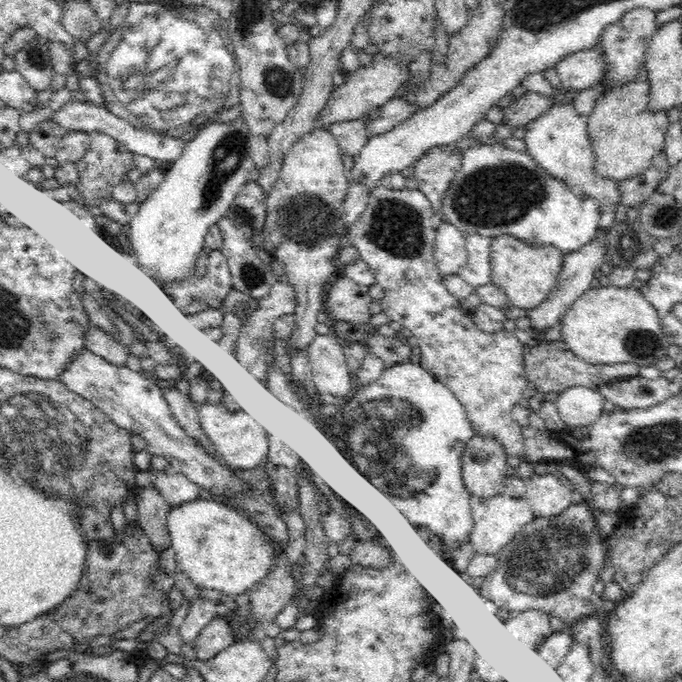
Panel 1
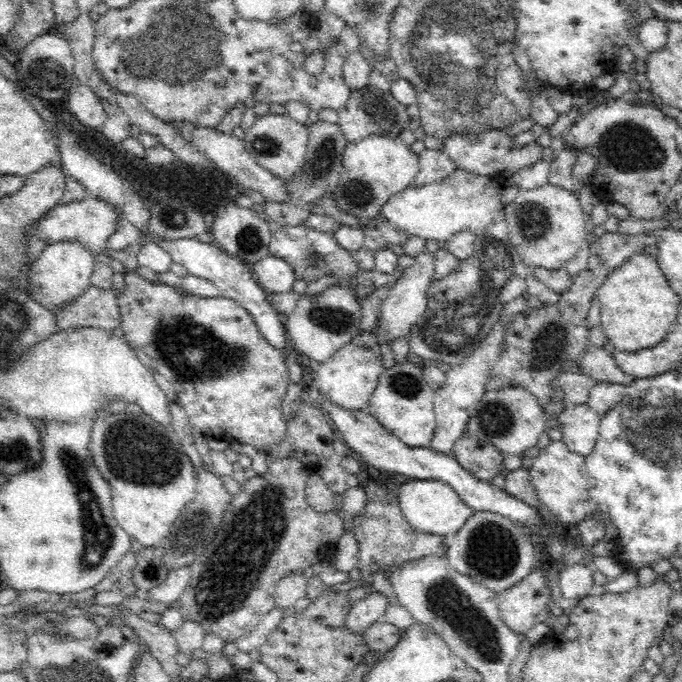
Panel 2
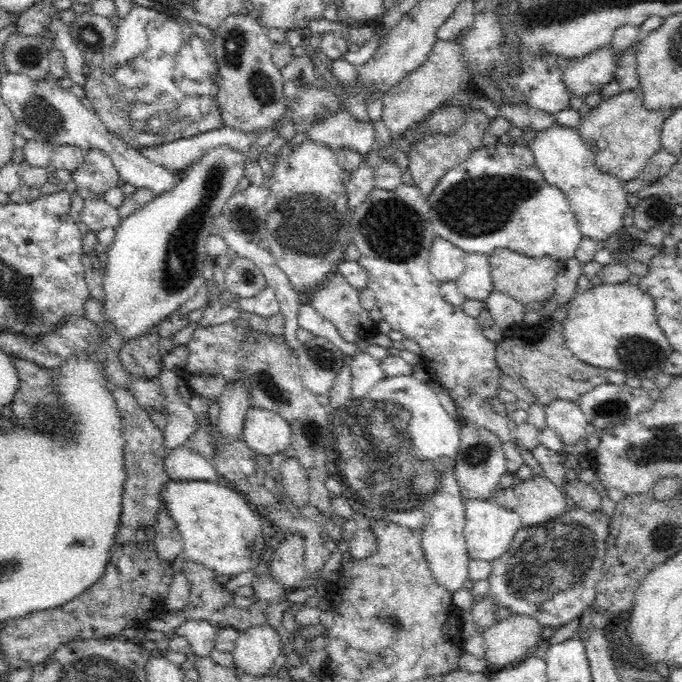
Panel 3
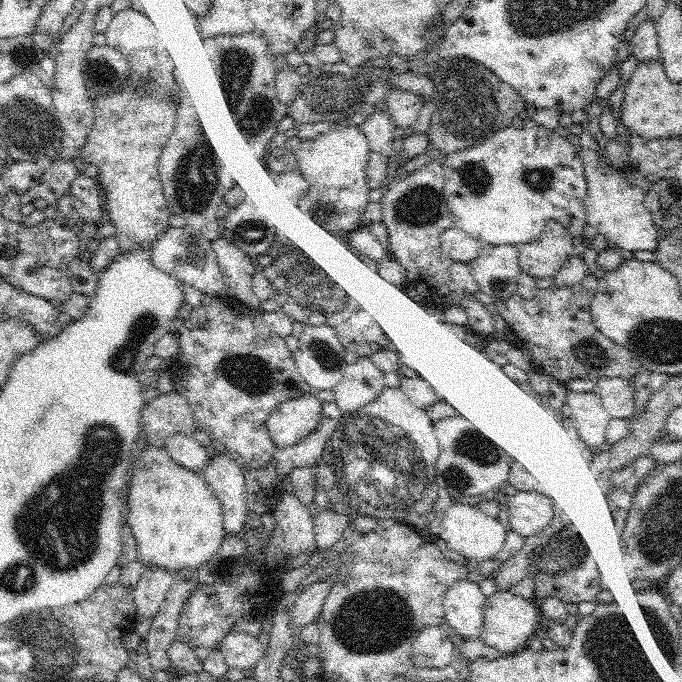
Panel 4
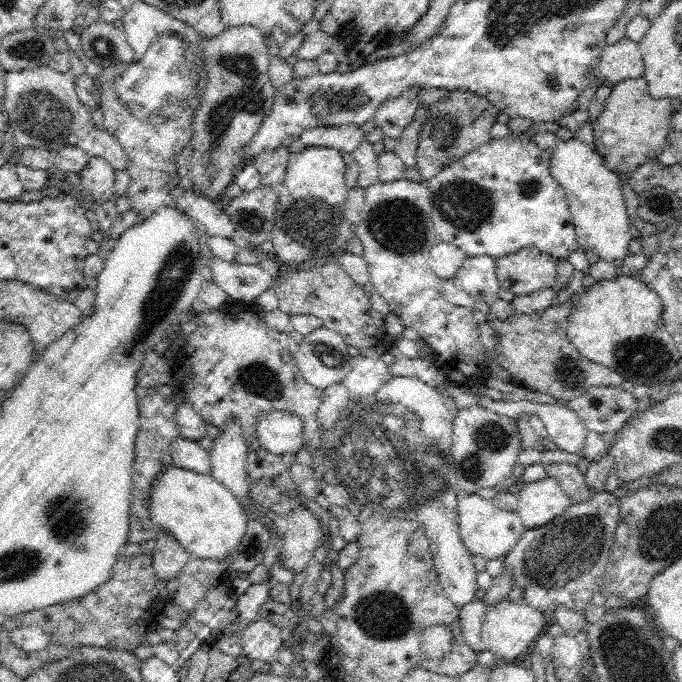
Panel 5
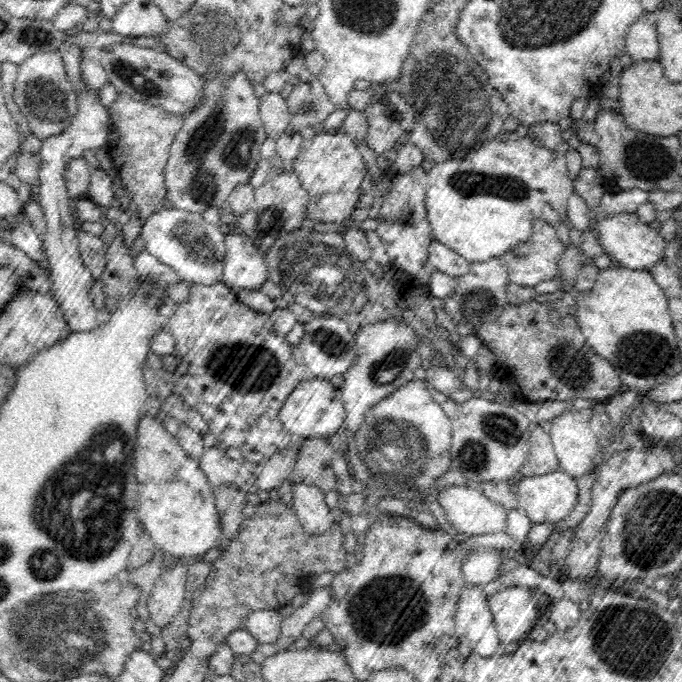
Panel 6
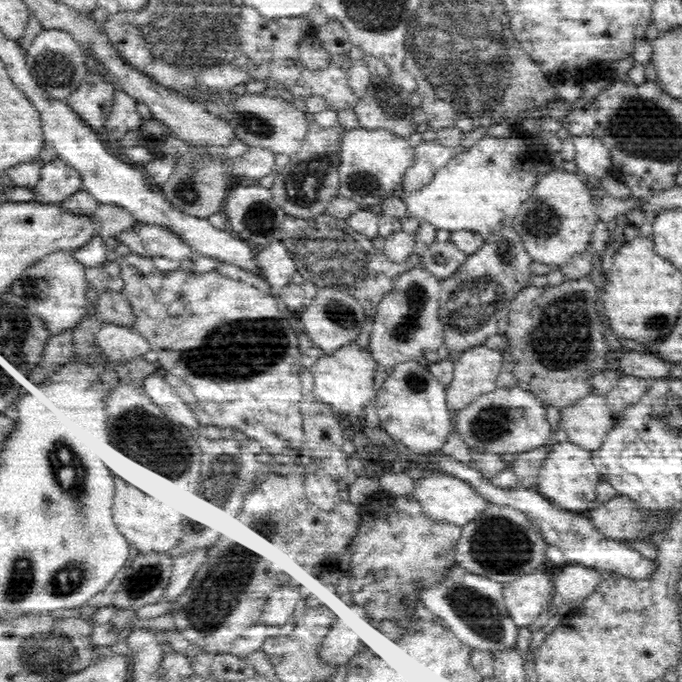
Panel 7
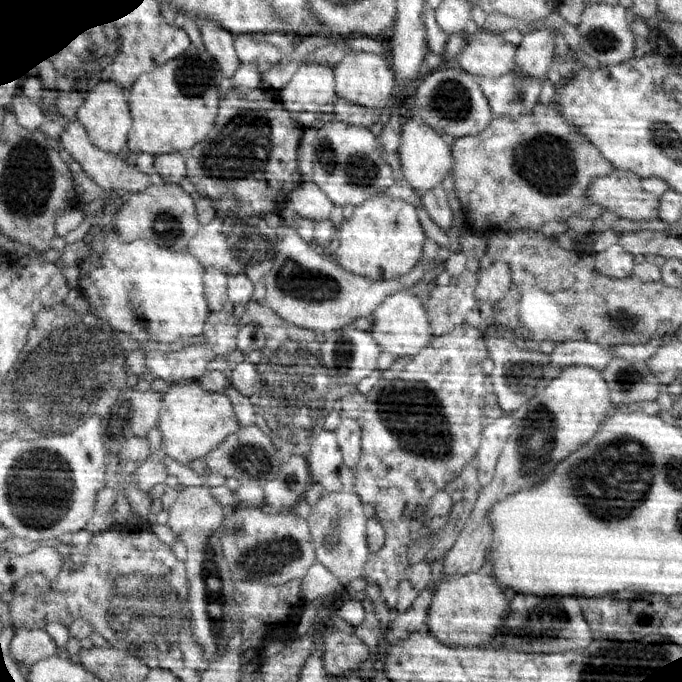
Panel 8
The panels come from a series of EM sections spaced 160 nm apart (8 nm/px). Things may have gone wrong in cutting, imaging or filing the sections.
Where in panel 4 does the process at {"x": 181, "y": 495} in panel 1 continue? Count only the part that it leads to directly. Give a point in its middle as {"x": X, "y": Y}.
{"x": 185, "y": 450}

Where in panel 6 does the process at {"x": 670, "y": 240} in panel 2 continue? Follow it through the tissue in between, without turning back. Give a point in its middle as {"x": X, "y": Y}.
{"x": 635, "y": 246}

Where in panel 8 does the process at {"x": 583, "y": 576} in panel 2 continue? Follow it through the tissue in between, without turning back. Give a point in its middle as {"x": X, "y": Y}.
{"x": 453, "y": 13}

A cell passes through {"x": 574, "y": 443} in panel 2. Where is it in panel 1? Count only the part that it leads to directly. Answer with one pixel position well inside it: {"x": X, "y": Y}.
{"x": 581, "y": 407}

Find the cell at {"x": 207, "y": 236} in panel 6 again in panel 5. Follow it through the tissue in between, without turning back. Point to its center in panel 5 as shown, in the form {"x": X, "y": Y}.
{"x": 243, "y": 283}

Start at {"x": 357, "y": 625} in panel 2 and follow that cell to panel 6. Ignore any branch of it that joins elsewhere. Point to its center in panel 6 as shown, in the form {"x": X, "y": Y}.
{"x": 287, "y": 671}

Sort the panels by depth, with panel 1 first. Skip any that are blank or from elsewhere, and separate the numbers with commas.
1, 3, 5, 4, 6, 8, 7, 2

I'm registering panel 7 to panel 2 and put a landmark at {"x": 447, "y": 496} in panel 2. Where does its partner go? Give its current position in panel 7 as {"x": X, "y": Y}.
{"x": 451, "y": 491}

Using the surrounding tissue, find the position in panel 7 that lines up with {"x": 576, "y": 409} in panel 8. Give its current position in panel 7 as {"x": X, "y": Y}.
{"x": 158, "y": 518}

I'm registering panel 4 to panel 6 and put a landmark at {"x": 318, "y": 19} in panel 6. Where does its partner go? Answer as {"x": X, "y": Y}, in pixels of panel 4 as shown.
{"x": 333, "y": 7}

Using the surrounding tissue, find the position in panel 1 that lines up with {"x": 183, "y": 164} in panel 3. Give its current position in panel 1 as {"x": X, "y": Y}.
{"x": 189, "y": 157}

